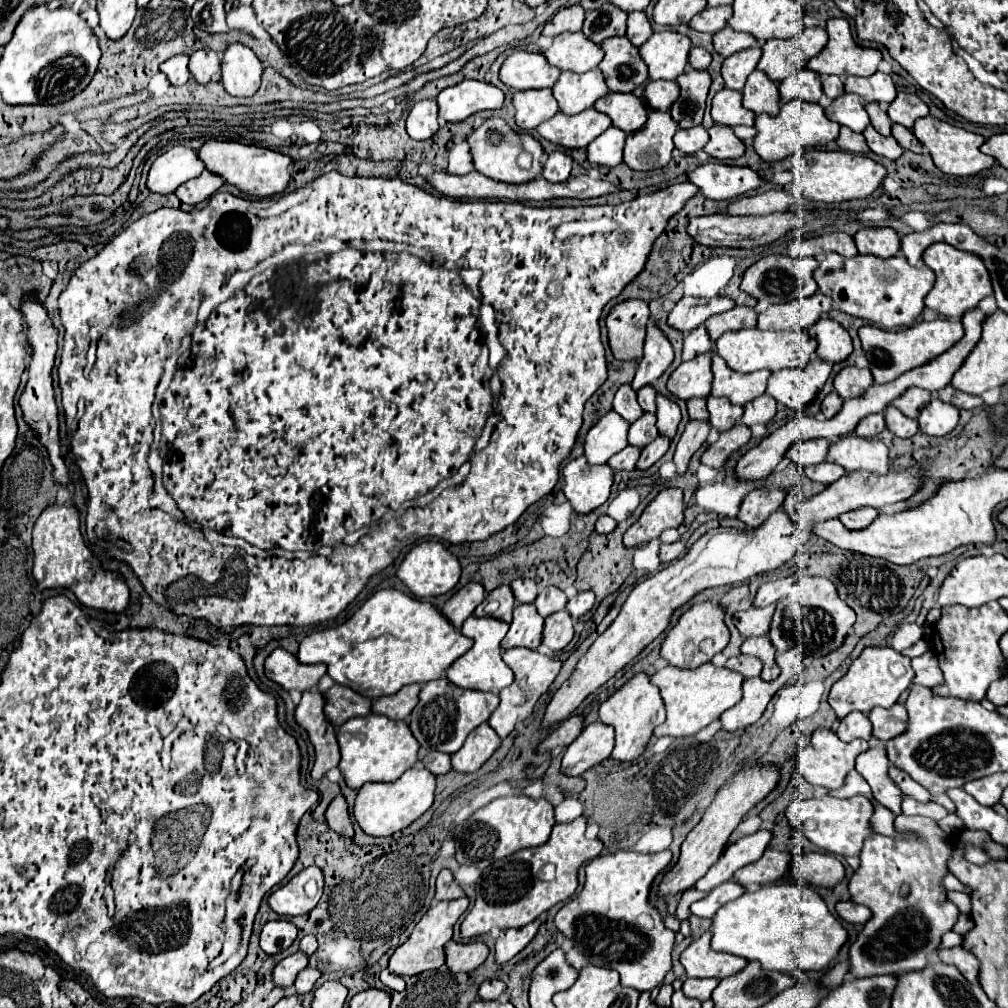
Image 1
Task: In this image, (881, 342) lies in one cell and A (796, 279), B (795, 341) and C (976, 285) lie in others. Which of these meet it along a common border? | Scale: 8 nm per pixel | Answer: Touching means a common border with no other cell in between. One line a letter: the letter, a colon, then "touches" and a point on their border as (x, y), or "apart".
A: apart
B: apart
C: touches (950, 317)

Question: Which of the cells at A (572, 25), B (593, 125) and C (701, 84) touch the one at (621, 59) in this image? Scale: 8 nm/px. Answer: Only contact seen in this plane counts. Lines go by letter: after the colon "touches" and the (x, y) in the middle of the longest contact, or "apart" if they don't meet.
A: apart
B: apart
C: apart

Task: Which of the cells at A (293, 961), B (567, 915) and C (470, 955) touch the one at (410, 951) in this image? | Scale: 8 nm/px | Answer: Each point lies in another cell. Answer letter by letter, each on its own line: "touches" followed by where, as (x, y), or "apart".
A: apart
B: apart
C: touches (444, 951)

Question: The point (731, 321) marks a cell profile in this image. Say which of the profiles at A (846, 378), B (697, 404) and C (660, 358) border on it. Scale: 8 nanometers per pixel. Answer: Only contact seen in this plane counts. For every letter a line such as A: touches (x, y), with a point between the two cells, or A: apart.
A: apart
B: apart
C: apart

